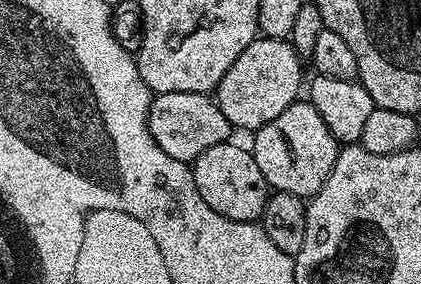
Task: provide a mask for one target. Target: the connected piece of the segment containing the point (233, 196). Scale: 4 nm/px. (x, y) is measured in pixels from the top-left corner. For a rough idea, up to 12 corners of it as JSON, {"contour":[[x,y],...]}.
{"contour":[[228,140],[191,162],[211,211],[257,223],[271,190]]}

